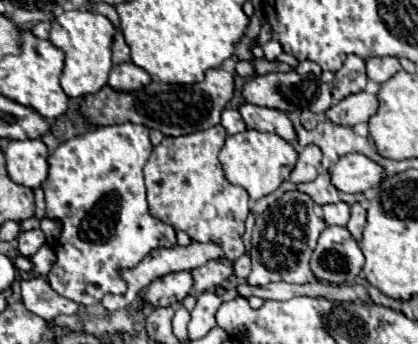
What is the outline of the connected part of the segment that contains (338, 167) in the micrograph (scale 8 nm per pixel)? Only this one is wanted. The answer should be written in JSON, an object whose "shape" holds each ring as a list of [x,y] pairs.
{"shape":[[[359,153],[343,155],[329,173],[333,185],[345,193],[363,193],[371,187],[379,187],[385,177],[379,163],[373,163],[373,159]]]}

